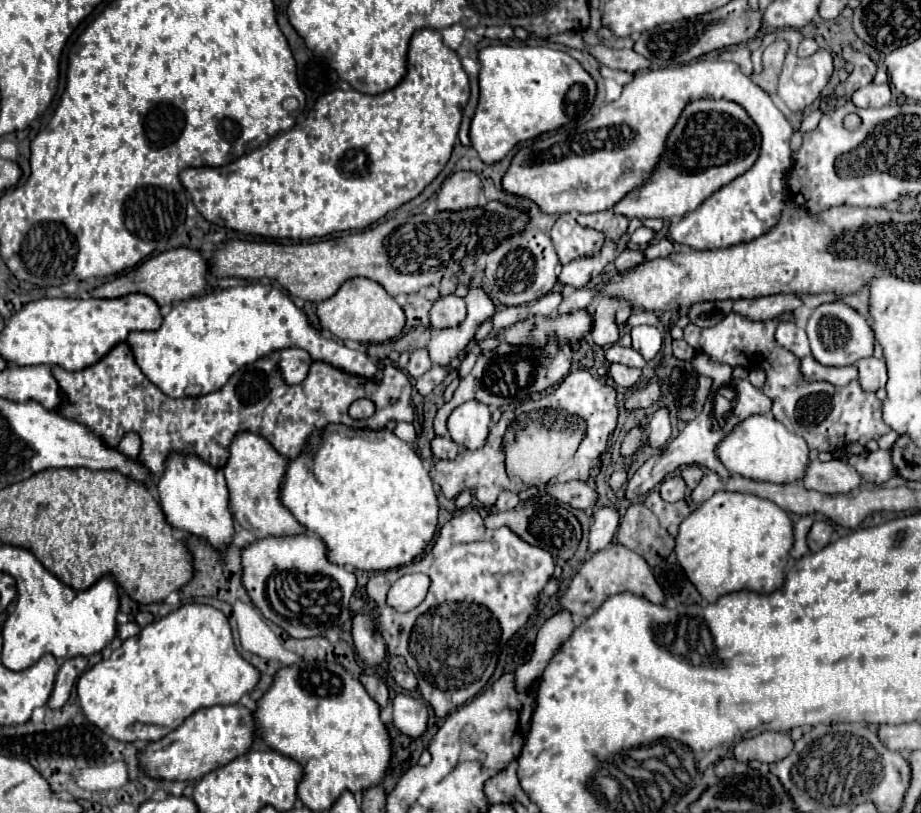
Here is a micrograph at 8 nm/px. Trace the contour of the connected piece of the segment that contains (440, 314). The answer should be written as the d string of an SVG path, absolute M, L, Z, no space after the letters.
M451 294L451 296L439 298L433 304L433 308L431 308L431 326L437 328L437 330L455 328L465 320L465 316L467 316L465 300Z

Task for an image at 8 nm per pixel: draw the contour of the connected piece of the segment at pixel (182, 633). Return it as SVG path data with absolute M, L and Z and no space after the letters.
M185 604L181 606L179 610L167 614L165 618L145 626L137 636L133 638L127 638L117 650L113 650L111 658L109 660L103 660L99 664L95 664L89 672L81 674L79 682L77 682L77 694L79 694L79 702L81 702L81 708L83 708L83 714L89 718L89 722L93 722L97 728L105 730L105 734L117 738L117 740L123 740L123 742L137 742L137 740L143 740L143 742L157 742L161 738L165 738L165 734L173 732L177 726L181 726L181 722L185 722L185 718L189 718L193 712L201 710L201 708L209 708L209 706L217 706L217 704L237 704L241 700L241 696L249 694L257 684L259 684L259 670L249 664L235 648L233 648L233 638L231 638L231 626L229 626L229 620L227 616L213 608L213 606L207 606L207 604Z

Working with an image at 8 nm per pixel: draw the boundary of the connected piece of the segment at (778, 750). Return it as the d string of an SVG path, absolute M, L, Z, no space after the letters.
M761 732L757 736L751 736L747 740L741 740L735 744L733 754L737 760L759 760L759 762L777 762L789 754L793 748L793 740L787 732Z

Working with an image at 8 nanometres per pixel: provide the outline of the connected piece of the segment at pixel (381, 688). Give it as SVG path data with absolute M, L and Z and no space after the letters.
M363 674L359 680L365 686L365 690L369 692L369 696L383 708L389 700L389 692L387 692L385 682L379 676L369 676L369 674Z

